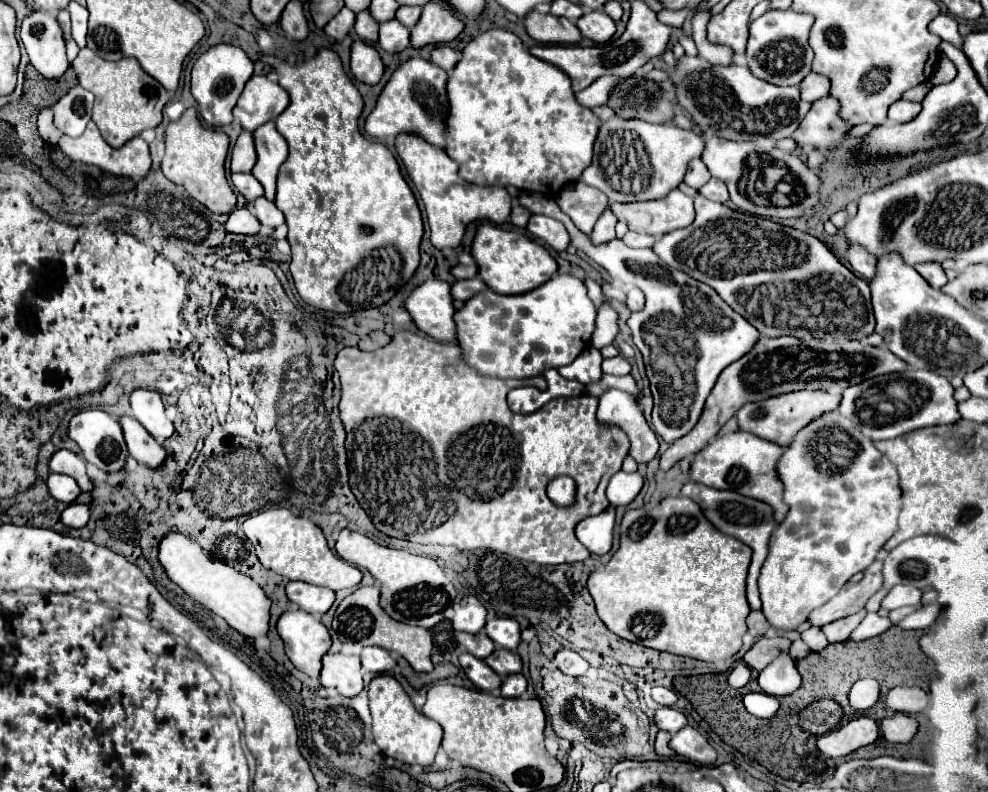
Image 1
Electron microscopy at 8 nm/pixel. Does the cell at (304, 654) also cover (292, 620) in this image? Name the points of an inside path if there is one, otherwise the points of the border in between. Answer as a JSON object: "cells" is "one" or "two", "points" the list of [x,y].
{"cells":"one","points":[[297,638]]}

